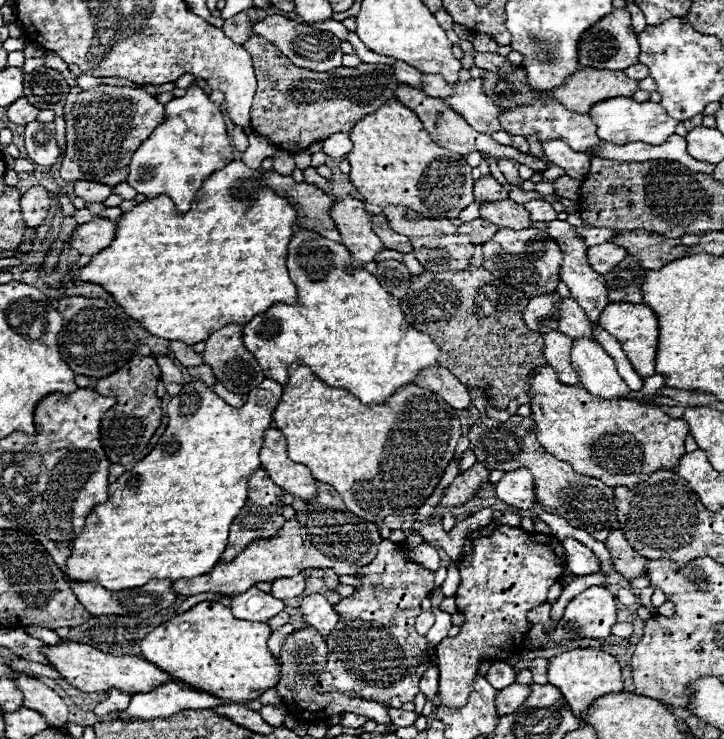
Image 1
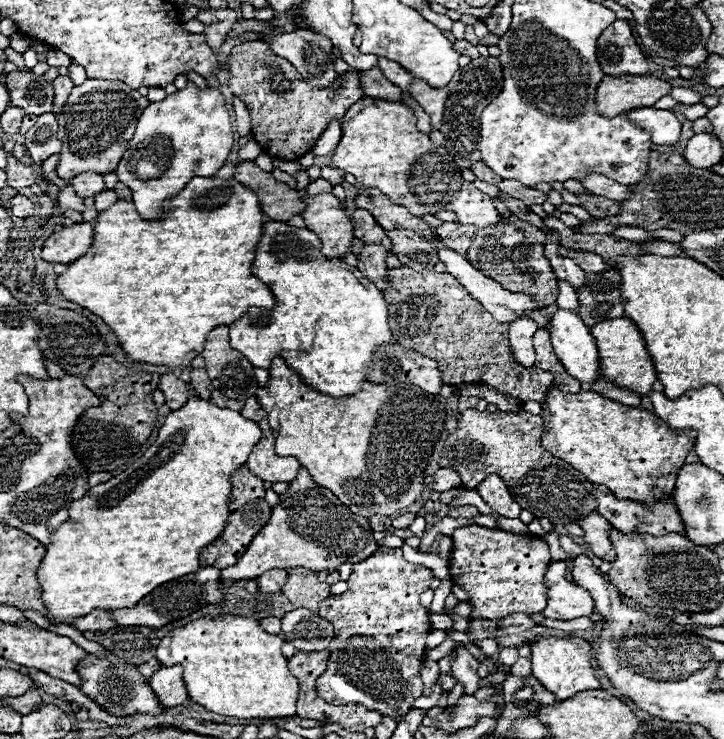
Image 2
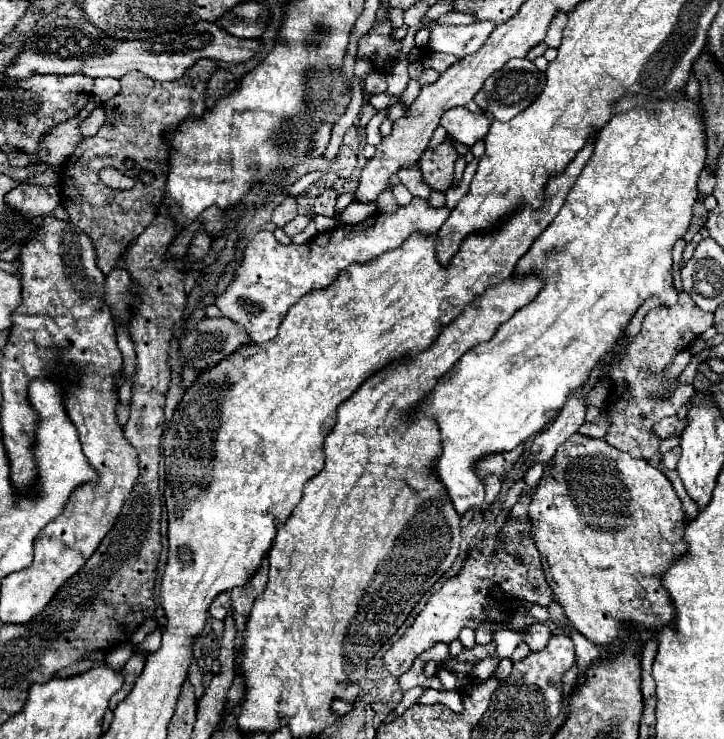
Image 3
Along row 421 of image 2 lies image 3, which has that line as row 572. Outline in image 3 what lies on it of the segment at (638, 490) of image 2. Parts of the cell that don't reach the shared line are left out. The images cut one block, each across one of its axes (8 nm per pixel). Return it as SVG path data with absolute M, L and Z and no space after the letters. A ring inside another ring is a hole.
M576 432L558 448L552 468L548 468L538 482L528 506L528 518L548 586L564 608L570 624L590 642L608 646L624 640L624 622L632 622L636 632L640 632L640 628L660 632L662 626L672 624L674 608L668 592L660 584L660 576L674 558L686 552L682 538L684 526L680 526L684 510L660 468L610 446L604 438L590 438Z

